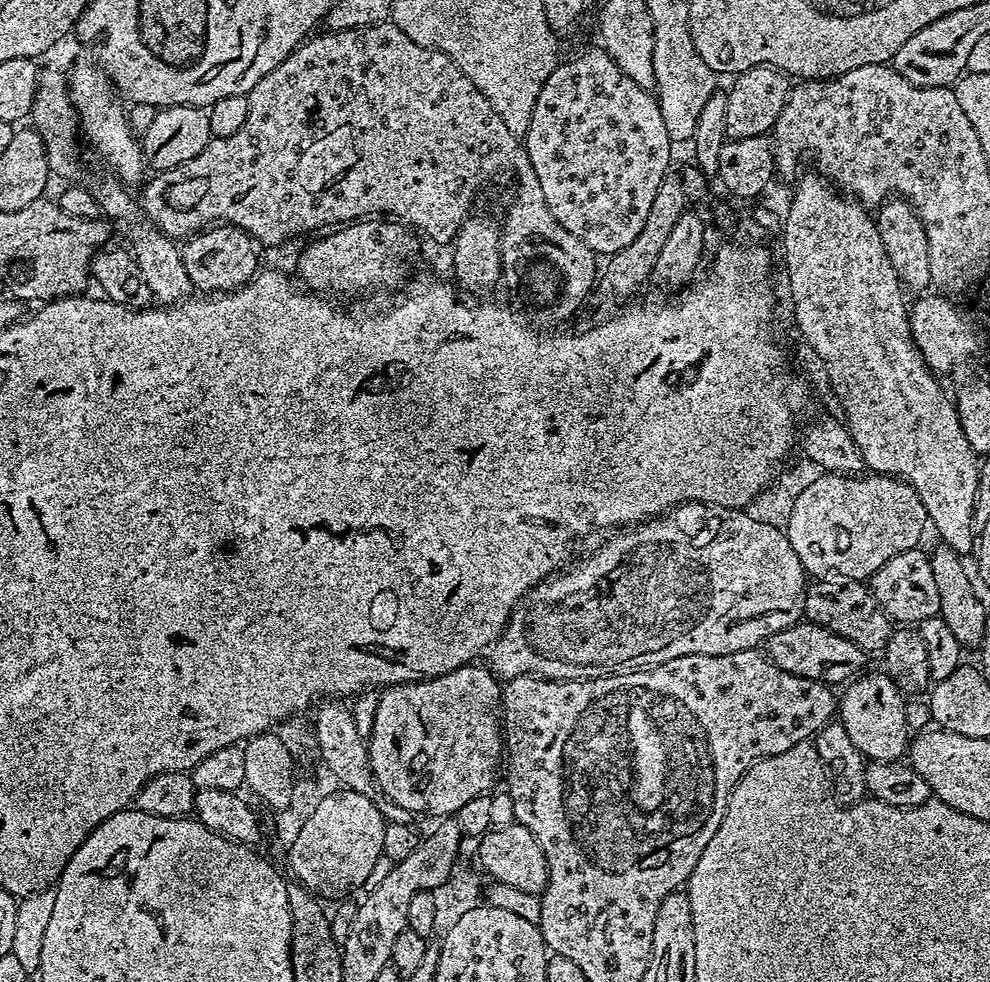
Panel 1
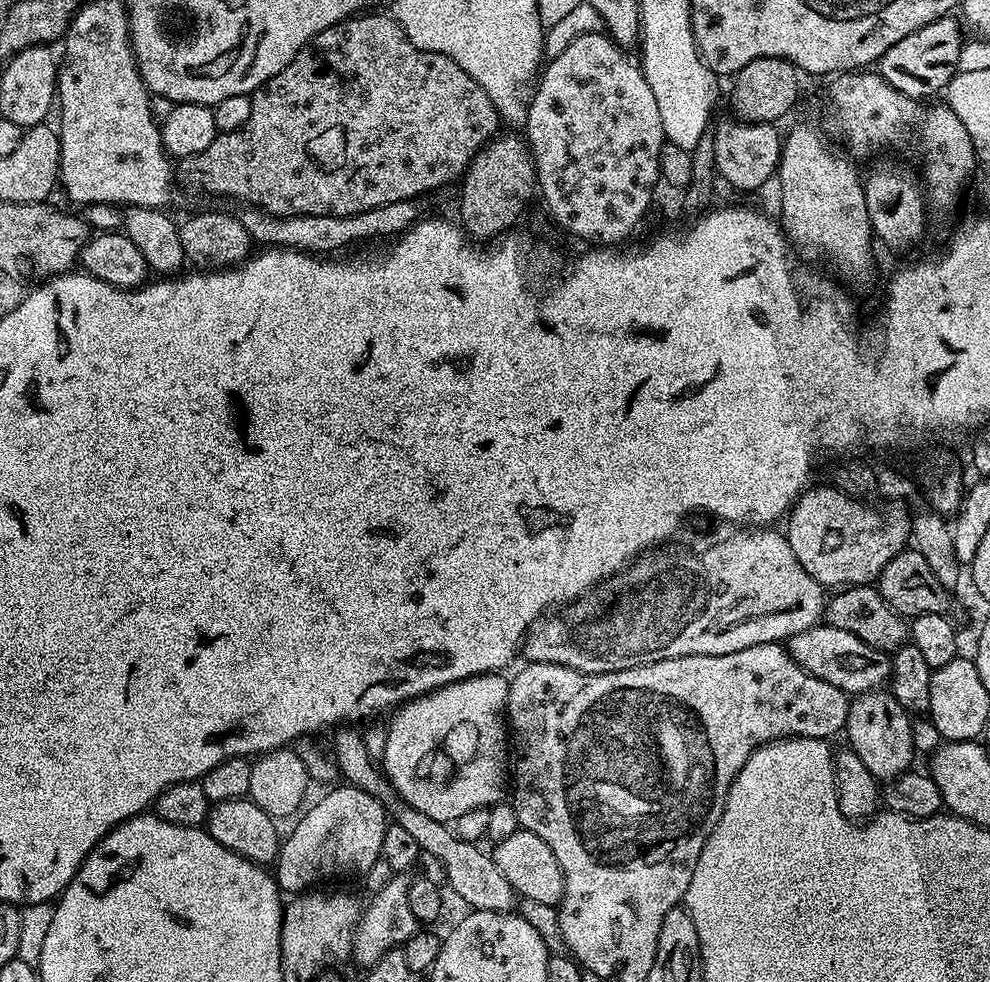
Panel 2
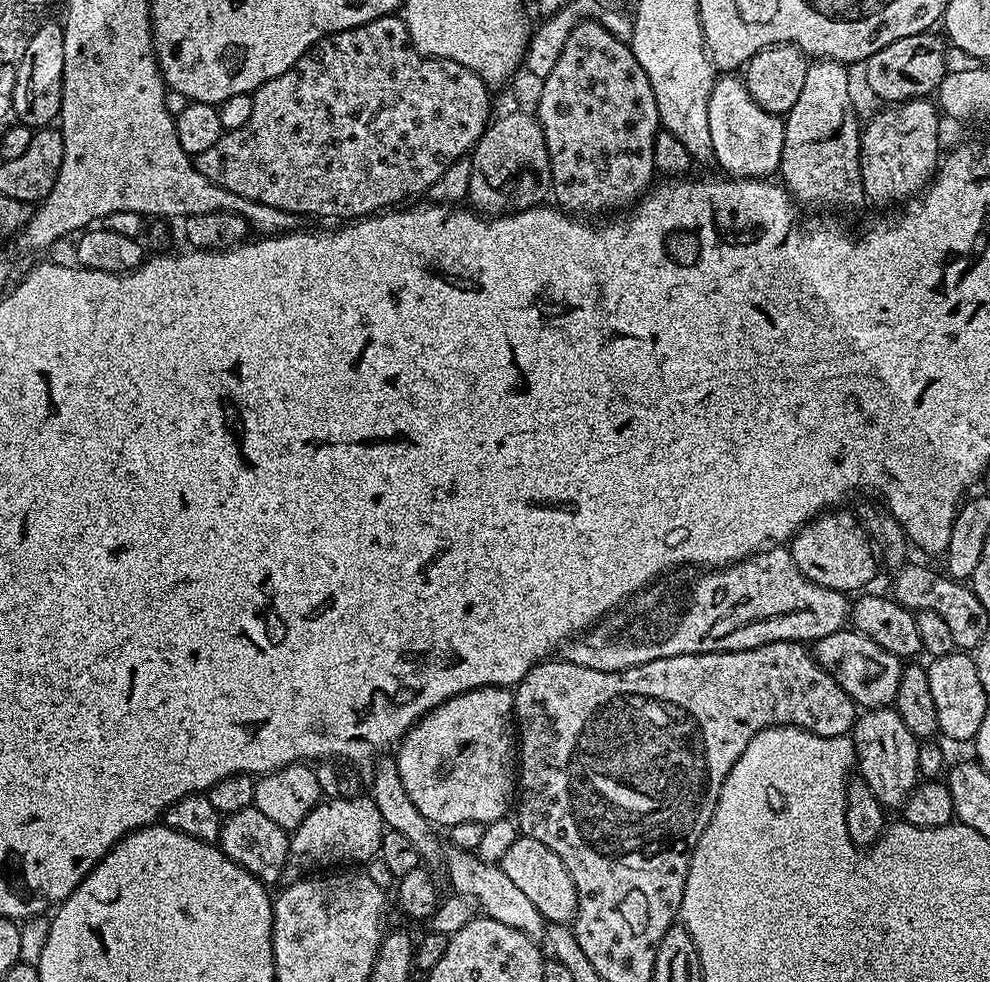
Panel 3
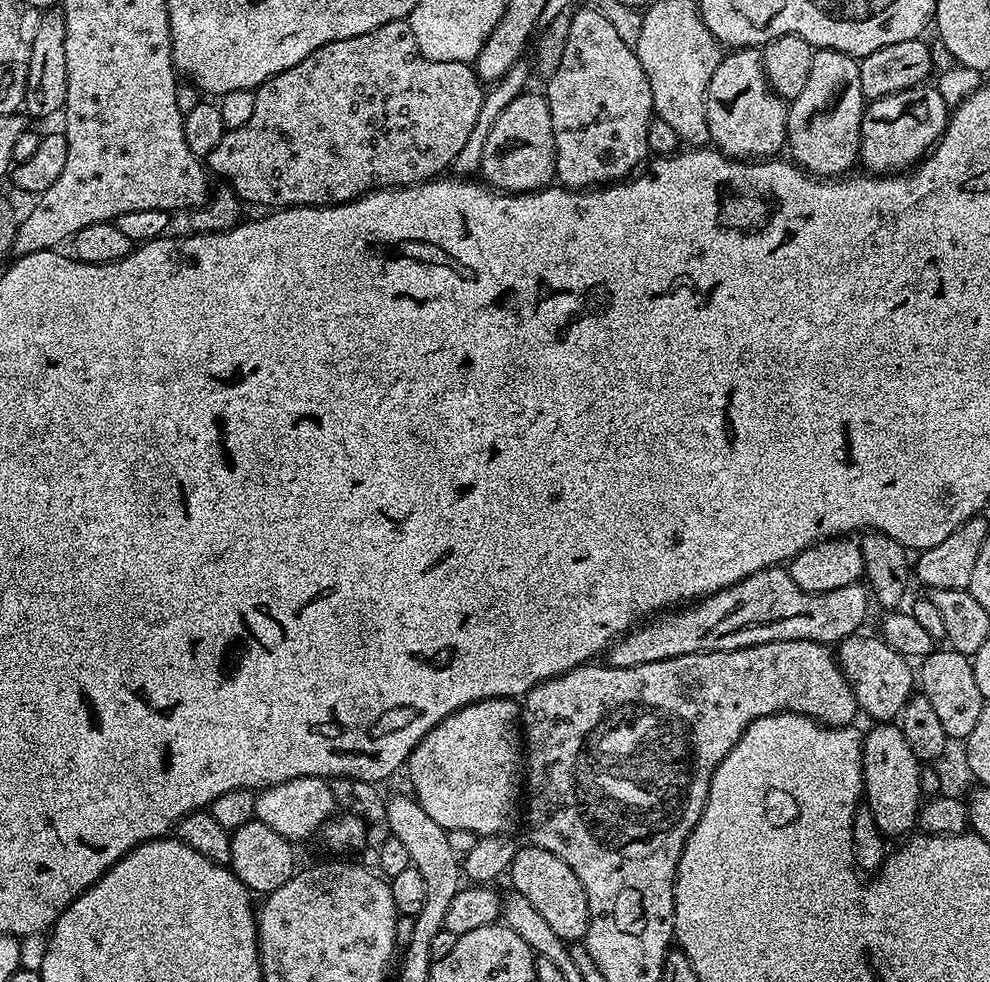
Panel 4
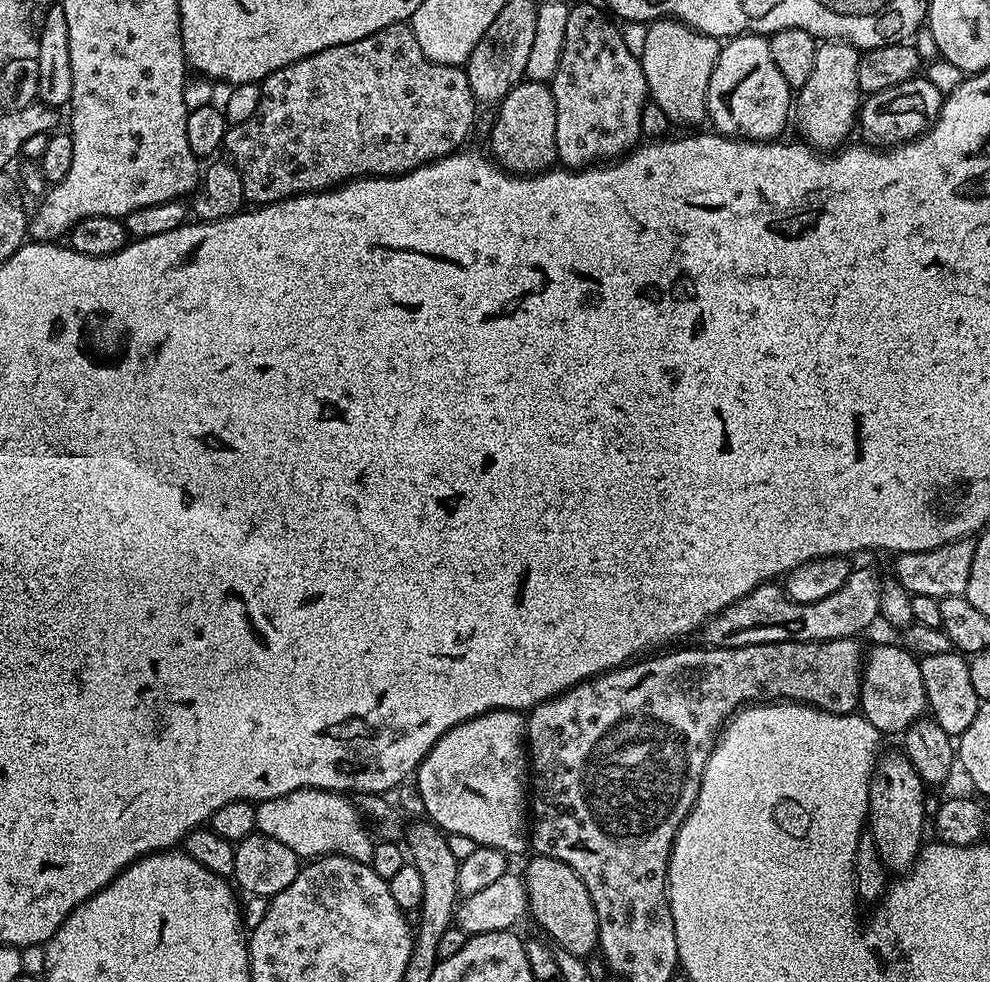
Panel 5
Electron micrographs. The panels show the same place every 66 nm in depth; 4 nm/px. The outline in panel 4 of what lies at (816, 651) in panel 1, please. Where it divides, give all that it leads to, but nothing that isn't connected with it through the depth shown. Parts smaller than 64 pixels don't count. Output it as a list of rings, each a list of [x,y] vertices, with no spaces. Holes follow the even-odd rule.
[[[857,634],[840,641],[834,655],[848,685],[856,695],[856,707],[872,719],[872,722],[892,722],[899,717],[906,702],[914,694],[914,668],[909,657],[898,654],[879,635]]]

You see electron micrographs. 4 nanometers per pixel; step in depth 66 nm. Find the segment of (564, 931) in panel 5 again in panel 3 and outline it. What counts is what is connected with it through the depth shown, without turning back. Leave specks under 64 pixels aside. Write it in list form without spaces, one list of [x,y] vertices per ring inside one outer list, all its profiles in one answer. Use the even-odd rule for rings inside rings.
[[[523,834],[517,835],[514,846],[506,850],[499,862],[501,870],[527,895],[549,923],[571,925],[576,918],[578,894],[570,870],[562,866],[562,858],[542,842]]]

